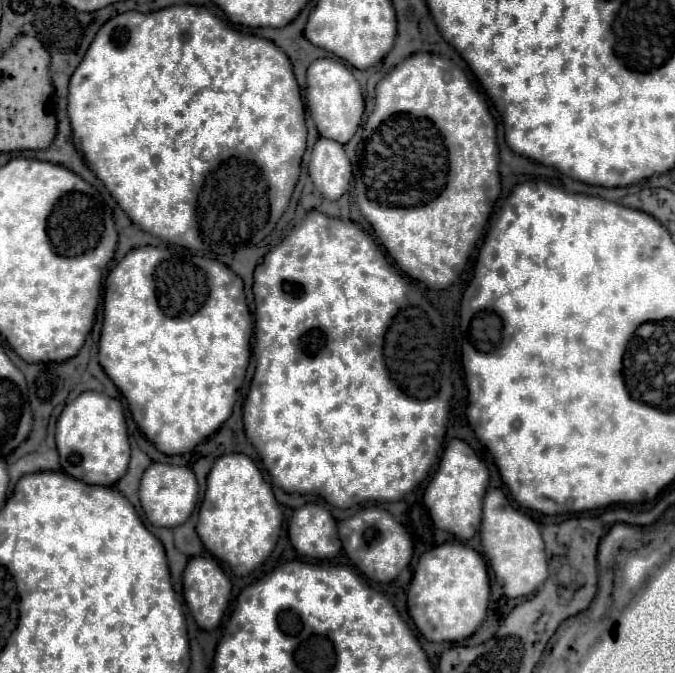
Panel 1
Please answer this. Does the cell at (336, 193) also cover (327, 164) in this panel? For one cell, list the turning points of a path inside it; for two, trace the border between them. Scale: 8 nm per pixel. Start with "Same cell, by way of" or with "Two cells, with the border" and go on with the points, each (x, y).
Same cell, by way of (327, 187)

